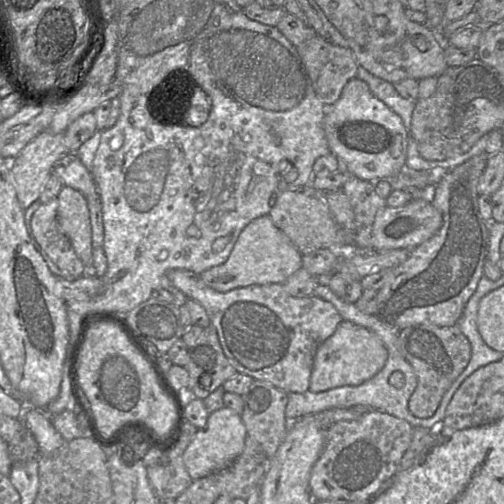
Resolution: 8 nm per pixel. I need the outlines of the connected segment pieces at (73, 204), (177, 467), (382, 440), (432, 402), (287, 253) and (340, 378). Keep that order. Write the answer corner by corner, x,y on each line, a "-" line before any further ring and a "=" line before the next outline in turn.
63,186
58,195
58,203
57,222
59,228
61,232
70,240
75,253
85,265
87,271
91,271
93,264
93,245
90,213
87,200
80,191
69,186
=
187,421
178,444
172,450
163,452
149,447
141,459
148,480
162,502
173,502
193,482
184,465
183,454
197,430
=
371,410
357,420
342,420
326,431
324,448
311,469
309,486
314,500
369,501
383,484
398,471
401,459
410,446
414,427
406,420
=
417,324
400,330
397,349
411,364
417,376
417,386
409,399
408,408
418,418
429,418
436,412
444,393
468,365
471,358
471,344
457,325
442,327
=
269,214
252,220
241,231
228,259
201,274
201,280
219,292
250,285
283,284
289,276
302,268
302,256
290,239
278,229
=
342,320
315,353
309,390
319,393
342,386
360,385
377,374
387,358
387,349
377,334
351,321

